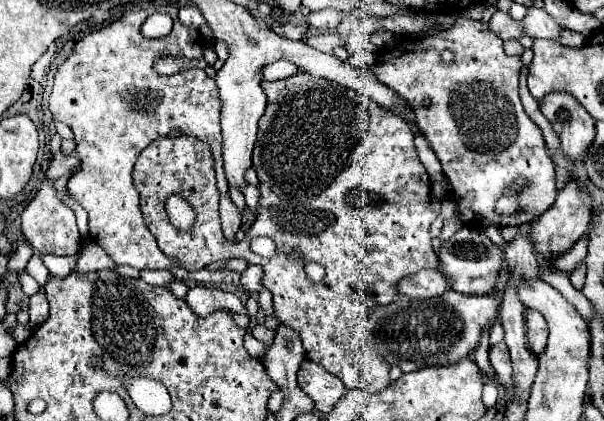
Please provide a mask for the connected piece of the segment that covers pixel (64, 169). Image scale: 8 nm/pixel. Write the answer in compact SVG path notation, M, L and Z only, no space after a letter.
M57 153L49 165L49 179L55 181L55 187L59 193L65 193L65 185L69 181L69 177L79 171L79 157L77 153L71 153L71 155L65 155L65 153Z

